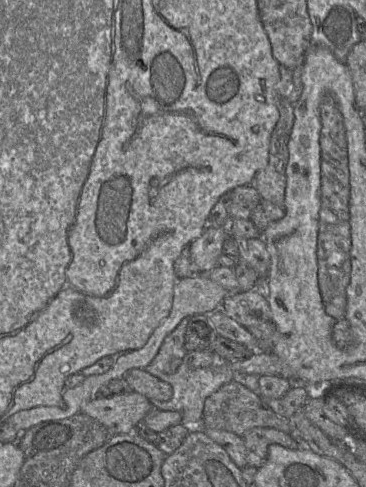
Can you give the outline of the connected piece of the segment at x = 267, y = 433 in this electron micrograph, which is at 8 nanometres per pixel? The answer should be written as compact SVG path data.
M255 427L241 437L246 447L247 466L256 468L265 463L271 444L279 444L290 450L300 448L300 444L292 436L274 428Z

